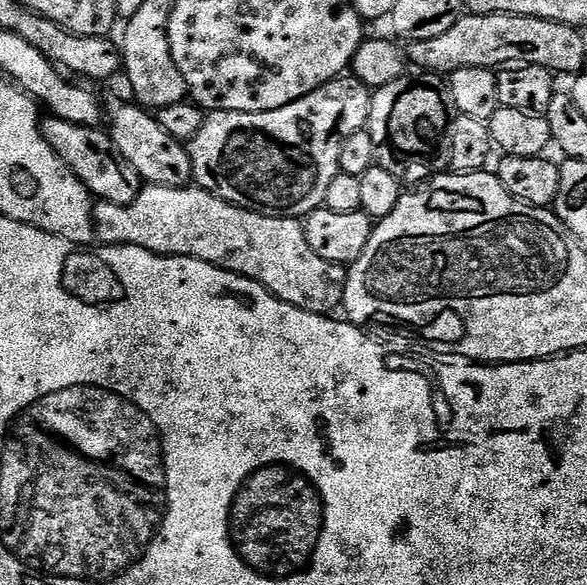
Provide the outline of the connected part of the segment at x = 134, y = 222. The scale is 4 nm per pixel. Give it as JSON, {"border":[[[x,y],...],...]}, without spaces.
{"border":[[[143,184],[140,195],[127,205],[99,200],[94,205],[94,236],[103,245],[135,245],[165,257],[191,257],[212,263],[224,271],[232,271],[260,283],[272,296],[309,313],[333,314],[334,308],[342,305],[346,294],[347,266],[320,259],[320,255],[312,251],[299,218],[269,217],[248,211],[212,195],[207,189]]]}

